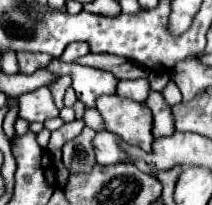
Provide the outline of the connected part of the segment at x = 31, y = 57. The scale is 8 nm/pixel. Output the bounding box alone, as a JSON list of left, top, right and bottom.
[17,52,51,74]

